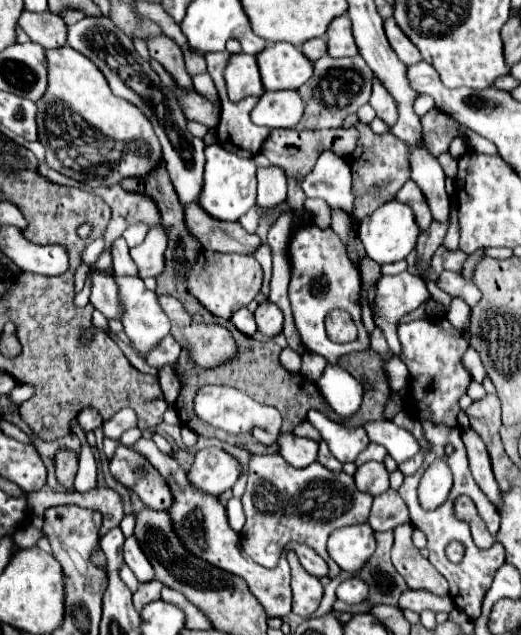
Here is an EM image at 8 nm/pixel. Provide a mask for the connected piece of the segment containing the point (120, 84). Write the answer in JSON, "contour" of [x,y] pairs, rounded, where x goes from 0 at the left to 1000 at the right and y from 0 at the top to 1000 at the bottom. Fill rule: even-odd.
{"contour":[[[159,28],[155,35],[132,41],[129,54],[129,69],[144,76],[148,82],[163,85],[182,104],[202,117],[213,142],[221,151],[244,154],[274,180],[290,189],[298,211],[313,230],[313,243],[321,249],[321,268],[328,274],[328,287],[336,293],[336,302],[344,315],[355,318],[378,318],[382,306],[390,299],[390,261],[393,261],[393,246],[390,246],[390,220],[374,217],[359,208],[355,202],[355,183],[336,157],[336,151],[309,132],[305,120],[298,110],[271,94],[263,85],[255,63],[240,57],[209,28]]]}

